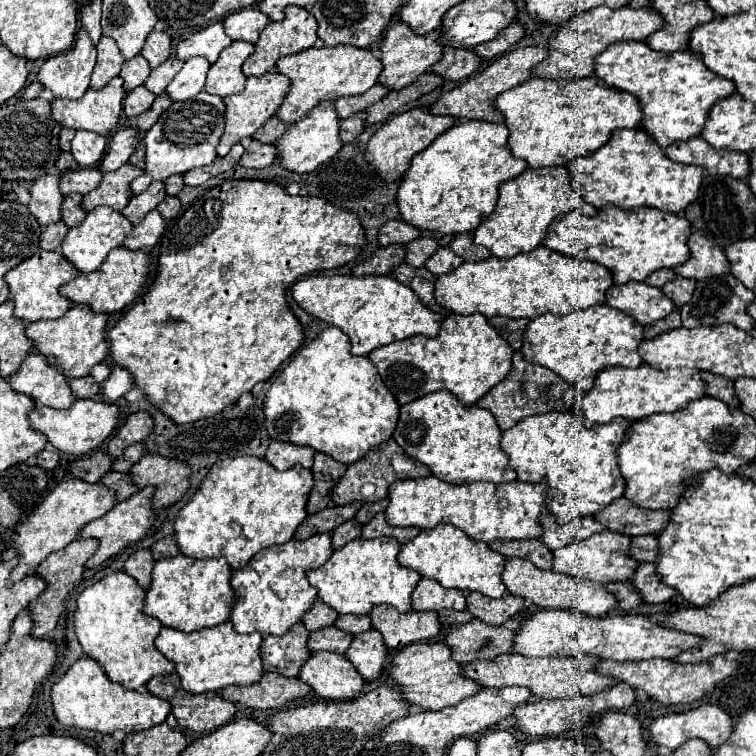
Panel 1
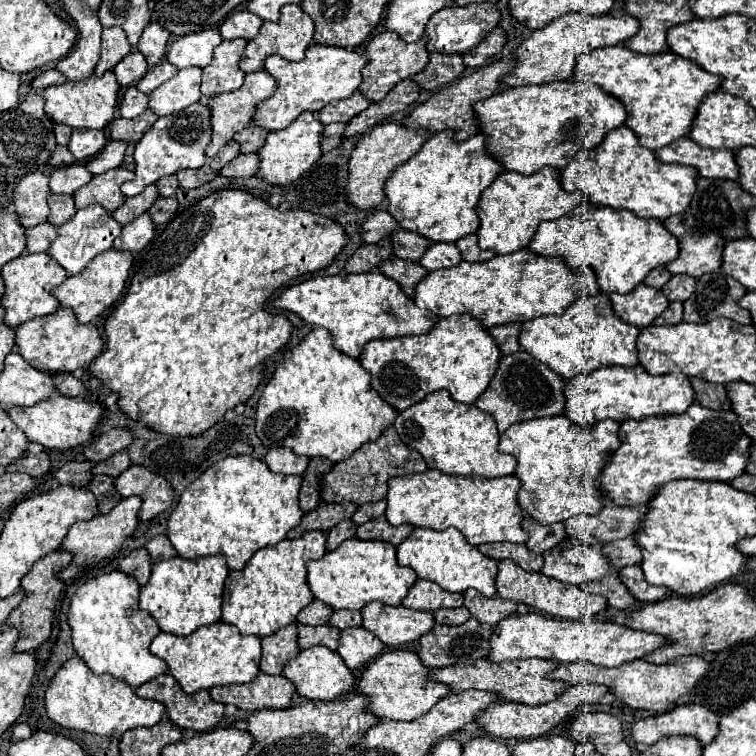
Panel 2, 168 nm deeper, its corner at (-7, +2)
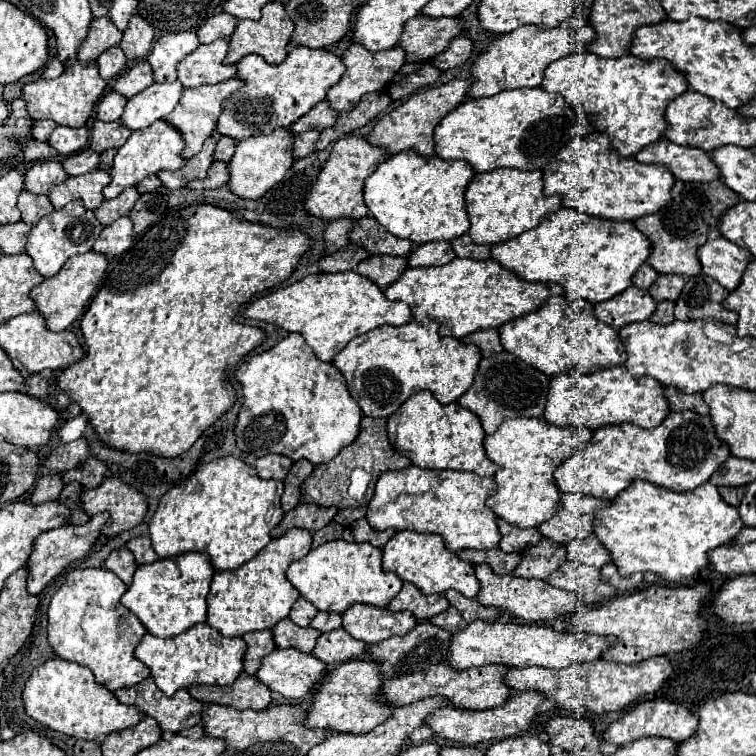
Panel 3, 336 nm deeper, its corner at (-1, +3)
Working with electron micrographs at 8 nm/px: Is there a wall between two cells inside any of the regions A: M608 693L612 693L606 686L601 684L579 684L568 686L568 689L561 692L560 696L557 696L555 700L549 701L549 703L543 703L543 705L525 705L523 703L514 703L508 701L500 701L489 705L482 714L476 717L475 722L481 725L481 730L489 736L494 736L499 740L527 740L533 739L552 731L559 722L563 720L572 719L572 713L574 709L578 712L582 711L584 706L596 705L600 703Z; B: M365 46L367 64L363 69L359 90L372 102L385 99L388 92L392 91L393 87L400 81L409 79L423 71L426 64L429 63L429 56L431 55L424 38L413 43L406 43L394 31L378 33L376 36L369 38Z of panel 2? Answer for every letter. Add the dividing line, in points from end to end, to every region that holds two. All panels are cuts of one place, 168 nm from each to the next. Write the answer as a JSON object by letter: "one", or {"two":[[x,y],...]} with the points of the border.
{"A":"one","B":"one"}

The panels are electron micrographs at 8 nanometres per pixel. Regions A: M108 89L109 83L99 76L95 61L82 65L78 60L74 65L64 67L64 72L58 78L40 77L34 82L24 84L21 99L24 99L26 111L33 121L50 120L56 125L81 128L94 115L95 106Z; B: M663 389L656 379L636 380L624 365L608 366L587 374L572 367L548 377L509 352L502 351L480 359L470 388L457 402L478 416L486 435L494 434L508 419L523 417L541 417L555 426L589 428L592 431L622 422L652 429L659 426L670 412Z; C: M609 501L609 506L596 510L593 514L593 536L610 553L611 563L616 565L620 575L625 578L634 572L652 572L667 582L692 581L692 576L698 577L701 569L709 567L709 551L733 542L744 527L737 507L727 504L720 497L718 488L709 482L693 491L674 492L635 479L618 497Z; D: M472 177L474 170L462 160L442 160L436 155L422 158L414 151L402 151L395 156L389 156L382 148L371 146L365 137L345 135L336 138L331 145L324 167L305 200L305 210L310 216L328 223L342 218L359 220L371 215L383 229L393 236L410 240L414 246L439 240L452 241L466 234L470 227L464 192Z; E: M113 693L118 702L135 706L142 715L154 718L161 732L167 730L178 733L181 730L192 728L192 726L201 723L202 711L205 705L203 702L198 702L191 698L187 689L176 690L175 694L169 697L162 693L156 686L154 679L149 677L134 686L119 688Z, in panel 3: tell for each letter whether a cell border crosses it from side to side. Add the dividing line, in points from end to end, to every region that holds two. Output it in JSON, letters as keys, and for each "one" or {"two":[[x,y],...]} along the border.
{"A":"one","B":{"two":[[549,377],[548,392],[541,416]]},"C":"one","D":{"two":[[389,157],[363,182],[362,196],[369,214]]},"E":"one"}

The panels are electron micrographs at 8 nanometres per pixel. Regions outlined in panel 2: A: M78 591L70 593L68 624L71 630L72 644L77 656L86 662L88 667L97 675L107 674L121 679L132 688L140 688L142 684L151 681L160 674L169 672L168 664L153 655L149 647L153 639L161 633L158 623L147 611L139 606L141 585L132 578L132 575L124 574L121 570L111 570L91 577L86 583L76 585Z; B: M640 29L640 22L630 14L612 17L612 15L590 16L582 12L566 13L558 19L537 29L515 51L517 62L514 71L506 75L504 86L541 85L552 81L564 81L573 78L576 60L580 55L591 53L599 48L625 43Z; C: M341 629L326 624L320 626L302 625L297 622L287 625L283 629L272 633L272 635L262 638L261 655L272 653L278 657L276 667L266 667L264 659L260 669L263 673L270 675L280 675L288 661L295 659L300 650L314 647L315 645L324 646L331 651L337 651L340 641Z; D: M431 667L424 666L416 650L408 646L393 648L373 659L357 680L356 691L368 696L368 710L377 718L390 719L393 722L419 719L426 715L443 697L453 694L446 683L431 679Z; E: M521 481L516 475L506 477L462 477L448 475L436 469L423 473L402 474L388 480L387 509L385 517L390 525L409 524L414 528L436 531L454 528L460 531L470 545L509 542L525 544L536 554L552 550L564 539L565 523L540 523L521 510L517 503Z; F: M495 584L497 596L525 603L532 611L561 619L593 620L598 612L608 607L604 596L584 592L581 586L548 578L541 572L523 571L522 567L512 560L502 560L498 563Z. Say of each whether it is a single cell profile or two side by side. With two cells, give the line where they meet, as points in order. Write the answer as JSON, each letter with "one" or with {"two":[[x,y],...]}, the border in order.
{"A":"one","B":"one","C":{"two":[[298,623],[296,626],[296,642],[300,649]]},"D":"one","E":{"two":[[526,515],[520,522],[520,525],[528,535],[525,543]]},"F":"one"}

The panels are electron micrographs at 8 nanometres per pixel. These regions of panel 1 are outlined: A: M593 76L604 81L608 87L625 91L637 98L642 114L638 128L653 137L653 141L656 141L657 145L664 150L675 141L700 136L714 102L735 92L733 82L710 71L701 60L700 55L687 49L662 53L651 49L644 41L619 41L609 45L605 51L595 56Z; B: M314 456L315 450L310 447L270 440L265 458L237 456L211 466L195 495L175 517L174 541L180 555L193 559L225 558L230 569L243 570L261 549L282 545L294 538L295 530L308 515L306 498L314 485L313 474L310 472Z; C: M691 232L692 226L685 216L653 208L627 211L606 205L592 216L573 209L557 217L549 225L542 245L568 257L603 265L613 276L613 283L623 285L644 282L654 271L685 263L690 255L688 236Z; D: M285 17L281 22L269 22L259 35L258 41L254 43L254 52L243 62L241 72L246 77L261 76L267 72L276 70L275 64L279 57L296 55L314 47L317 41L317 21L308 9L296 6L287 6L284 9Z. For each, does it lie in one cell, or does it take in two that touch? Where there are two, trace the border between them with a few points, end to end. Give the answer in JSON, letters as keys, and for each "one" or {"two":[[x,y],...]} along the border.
{"A":"one","B":{"two":[[263,458],[279,470],[286,470],[295,464],[304,466],[309,470]]},"C":"one","D":"one"}

